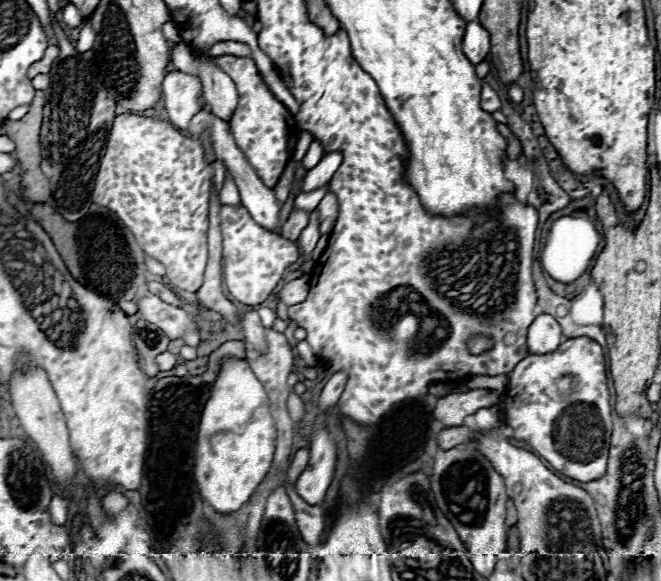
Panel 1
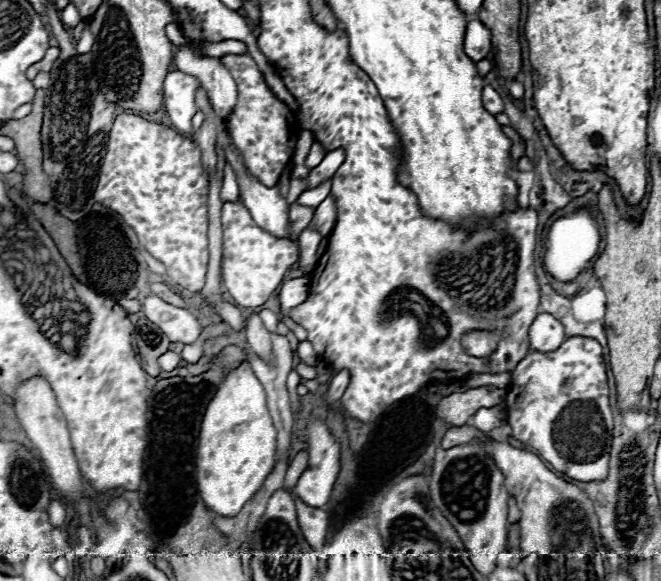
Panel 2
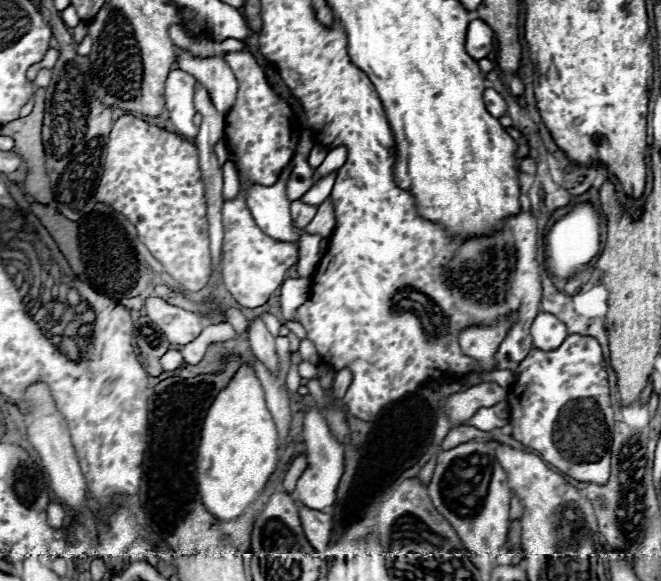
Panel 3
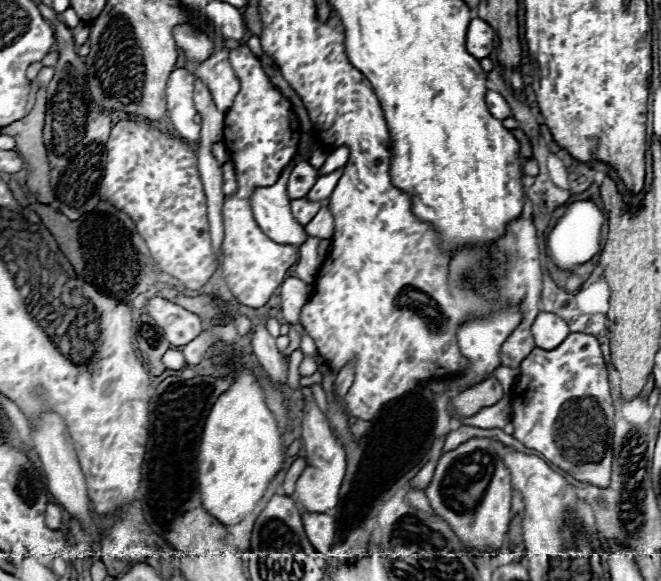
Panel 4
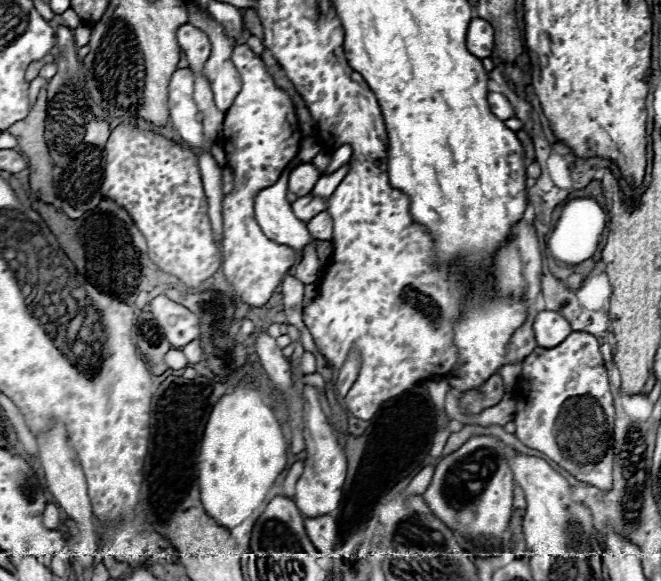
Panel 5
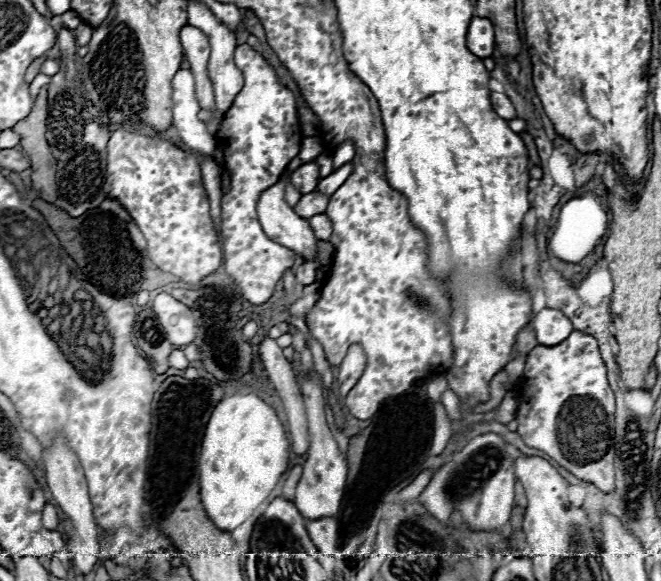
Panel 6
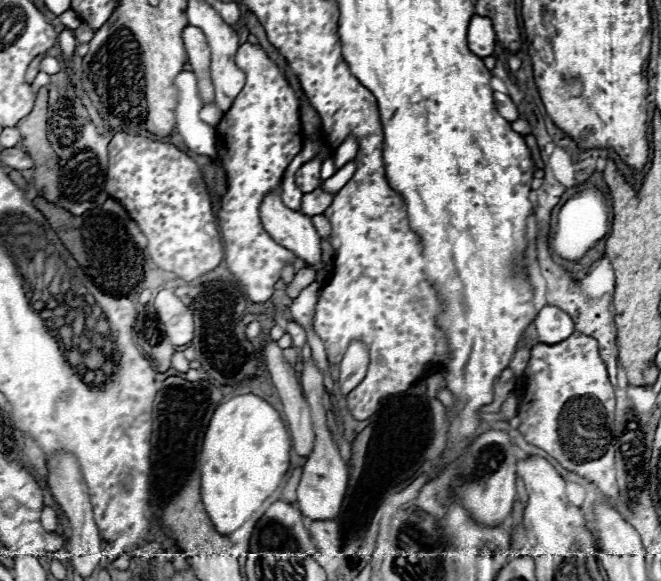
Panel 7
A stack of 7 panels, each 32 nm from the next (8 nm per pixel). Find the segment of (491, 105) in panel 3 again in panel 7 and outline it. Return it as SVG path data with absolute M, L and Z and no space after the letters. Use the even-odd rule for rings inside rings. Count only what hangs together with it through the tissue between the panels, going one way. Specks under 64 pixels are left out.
M494 92L494 104L496 104L496 110L500 112L502 118L506 118L508 122L518 120L518 110L516 110L516 106L514 106L514 102L510 100L508 94Z

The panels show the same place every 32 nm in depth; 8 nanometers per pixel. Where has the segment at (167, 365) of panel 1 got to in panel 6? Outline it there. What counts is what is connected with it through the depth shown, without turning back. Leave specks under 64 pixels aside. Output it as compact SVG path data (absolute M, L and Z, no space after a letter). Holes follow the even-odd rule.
M172 350L172 354L168 356L168 364L170 364L170 368L186 370L190 362L186 360L186 356L184 356L184 352L182 352L182 350Z

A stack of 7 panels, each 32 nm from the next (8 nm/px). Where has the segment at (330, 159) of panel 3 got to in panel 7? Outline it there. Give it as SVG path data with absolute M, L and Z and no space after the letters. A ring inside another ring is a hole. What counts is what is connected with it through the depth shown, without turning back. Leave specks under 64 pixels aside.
M346 138L334 152L334 166L342 168L344 164L352 162L354 156L356 156L356 150L358 150L358 144L356 144L356 138Z

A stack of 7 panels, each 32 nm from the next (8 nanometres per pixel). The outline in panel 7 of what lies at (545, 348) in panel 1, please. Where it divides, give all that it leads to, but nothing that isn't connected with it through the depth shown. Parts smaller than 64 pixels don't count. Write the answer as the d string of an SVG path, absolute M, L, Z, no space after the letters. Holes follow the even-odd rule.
M544 306L534 320L534 328L538 330L538 342L558 344L574 332L574 322L560 308Z

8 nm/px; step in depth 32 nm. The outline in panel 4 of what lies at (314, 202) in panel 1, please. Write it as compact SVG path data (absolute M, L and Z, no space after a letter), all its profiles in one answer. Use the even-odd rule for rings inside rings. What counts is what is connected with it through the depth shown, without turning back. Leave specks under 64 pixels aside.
M334 170L332 174L320 176L316 180L316 184L312 186L312 190L306 194L306 200L310 200L310 202L326 202L330 198L340 174L342 174L342 170Z

